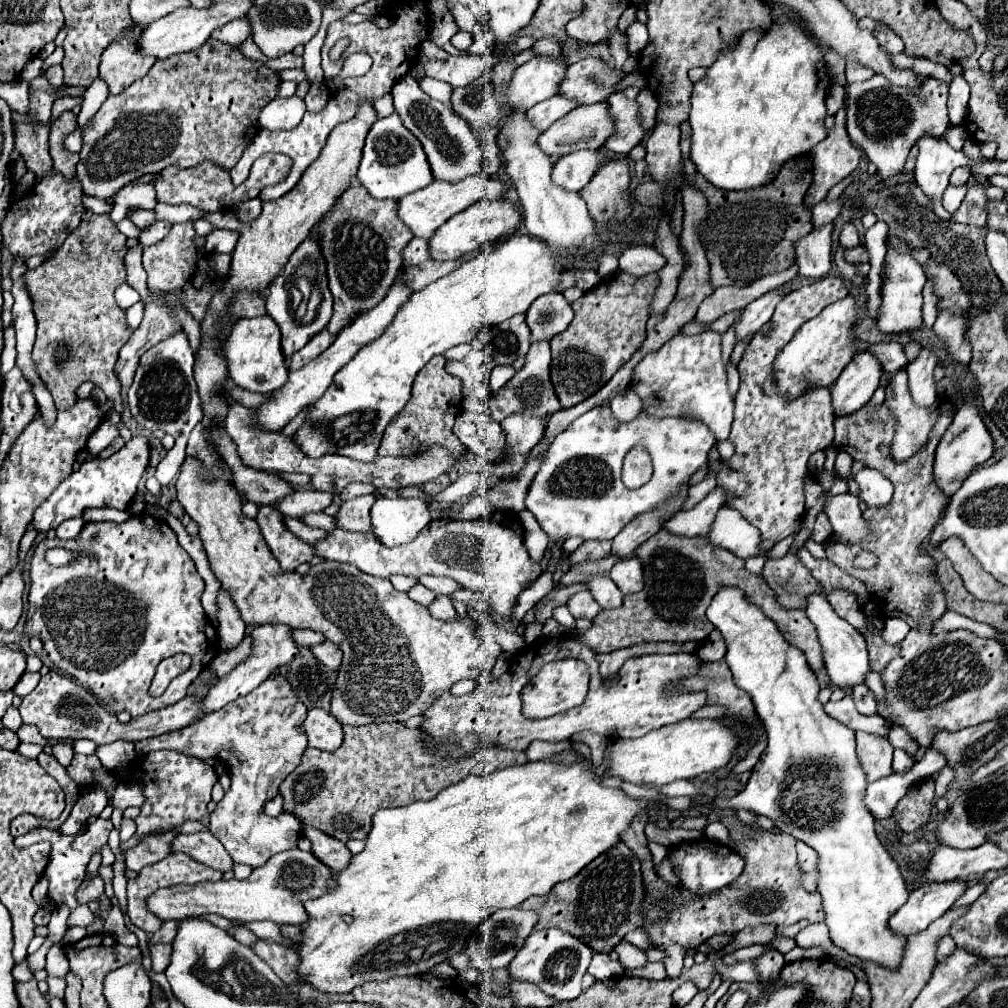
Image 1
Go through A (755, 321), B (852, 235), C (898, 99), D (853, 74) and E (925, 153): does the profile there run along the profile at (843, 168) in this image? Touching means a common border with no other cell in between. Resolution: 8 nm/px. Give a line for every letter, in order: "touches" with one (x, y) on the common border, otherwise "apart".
A: apart
B: apart
C: touches (848, 132)
D: apart
E: apart

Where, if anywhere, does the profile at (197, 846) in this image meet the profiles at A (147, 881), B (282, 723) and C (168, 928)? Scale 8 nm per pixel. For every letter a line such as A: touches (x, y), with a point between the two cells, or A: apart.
A: touches (197, 861)
B: touches (220, 843)
C: apart

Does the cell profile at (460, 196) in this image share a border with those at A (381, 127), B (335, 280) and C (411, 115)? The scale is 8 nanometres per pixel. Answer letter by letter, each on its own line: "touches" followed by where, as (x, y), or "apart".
A: touches (417, 191)
B: touches (403, 221)
C: touches (459, 179)

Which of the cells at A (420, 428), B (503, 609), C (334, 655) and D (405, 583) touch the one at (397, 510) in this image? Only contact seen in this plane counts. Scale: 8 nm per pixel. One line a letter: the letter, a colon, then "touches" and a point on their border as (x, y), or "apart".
A: apart
B: touches (405, 543)
C: apart
D: apart

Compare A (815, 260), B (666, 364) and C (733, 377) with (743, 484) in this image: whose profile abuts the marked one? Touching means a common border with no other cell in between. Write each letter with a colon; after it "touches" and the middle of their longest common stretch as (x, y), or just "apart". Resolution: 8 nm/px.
A: touches (821, 277)
B: touches (732, 420)
C: touches (740, 382)

